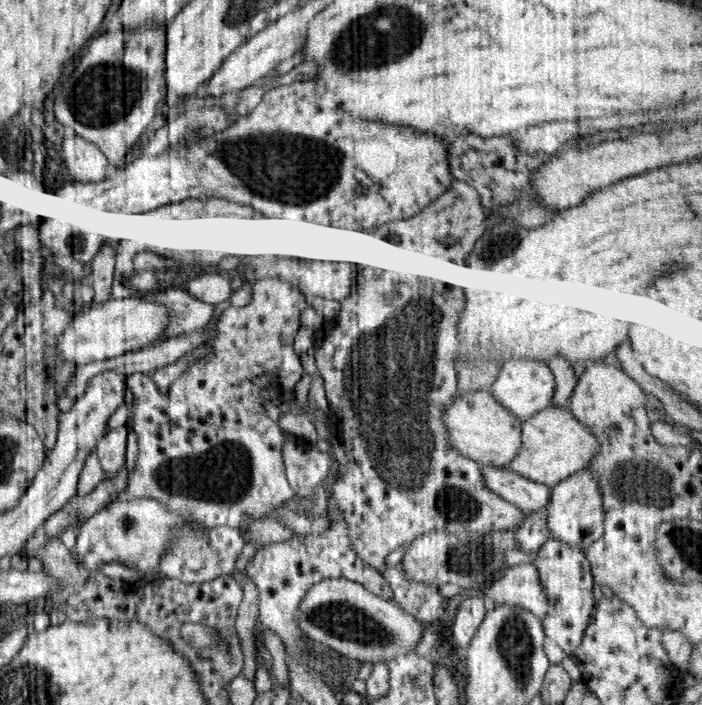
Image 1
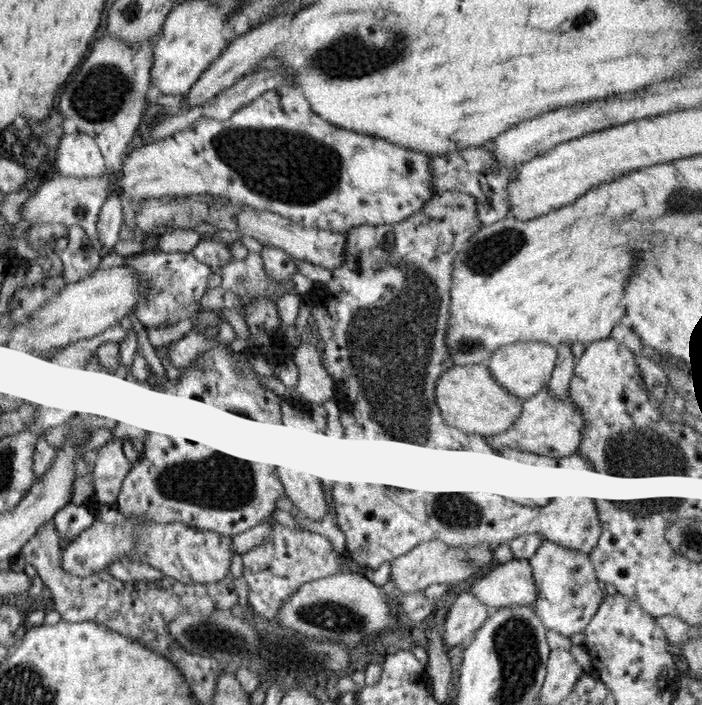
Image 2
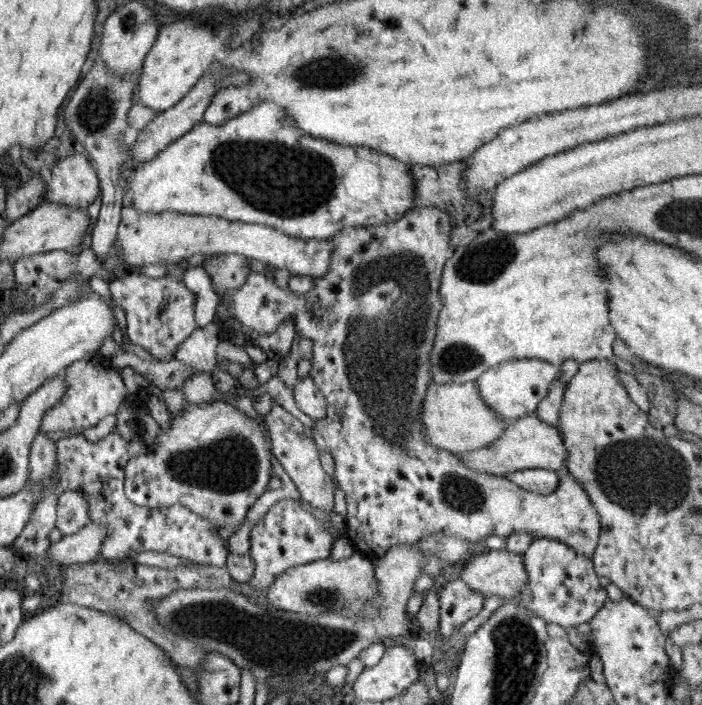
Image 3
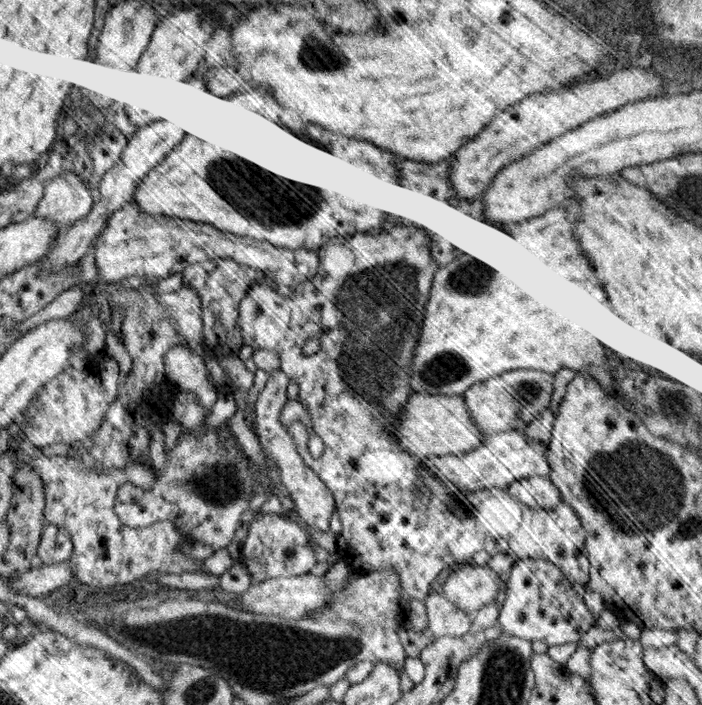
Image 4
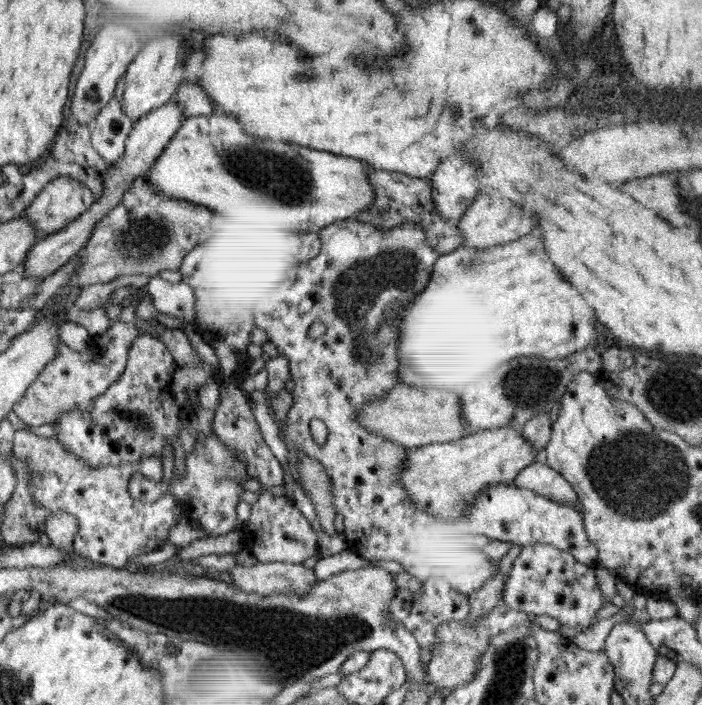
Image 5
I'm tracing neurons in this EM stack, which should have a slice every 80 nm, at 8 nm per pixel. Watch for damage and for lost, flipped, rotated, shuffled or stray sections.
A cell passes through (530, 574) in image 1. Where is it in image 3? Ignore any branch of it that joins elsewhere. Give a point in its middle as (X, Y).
(501, 574)

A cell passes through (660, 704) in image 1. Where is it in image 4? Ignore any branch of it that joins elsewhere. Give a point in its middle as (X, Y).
(621, 682)

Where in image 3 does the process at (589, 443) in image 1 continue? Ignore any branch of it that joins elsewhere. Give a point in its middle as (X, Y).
(528, 443)

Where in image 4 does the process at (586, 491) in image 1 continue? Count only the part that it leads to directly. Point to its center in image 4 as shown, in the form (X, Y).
(367, 304)

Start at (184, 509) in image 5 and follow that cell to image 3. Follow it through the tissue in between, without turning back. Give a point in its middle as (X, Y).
(213, 459)

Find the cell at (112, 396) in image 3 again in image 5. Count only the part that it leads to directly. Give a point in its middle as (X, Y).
(71, 382)

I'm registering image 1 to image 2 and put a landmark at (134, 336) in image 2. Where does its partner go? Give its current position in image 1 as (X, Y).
(128, 366)

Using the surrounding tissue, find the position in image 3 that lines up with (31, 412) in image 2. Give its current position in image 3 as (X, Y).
(34, 394)

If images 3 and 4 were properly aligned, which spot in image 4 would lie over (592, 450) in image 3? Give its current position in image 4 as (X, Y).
(587, 460)

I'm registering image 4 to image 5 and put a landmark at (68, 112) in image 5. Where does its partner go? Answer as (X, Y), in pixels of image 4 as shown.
(64, 121)

